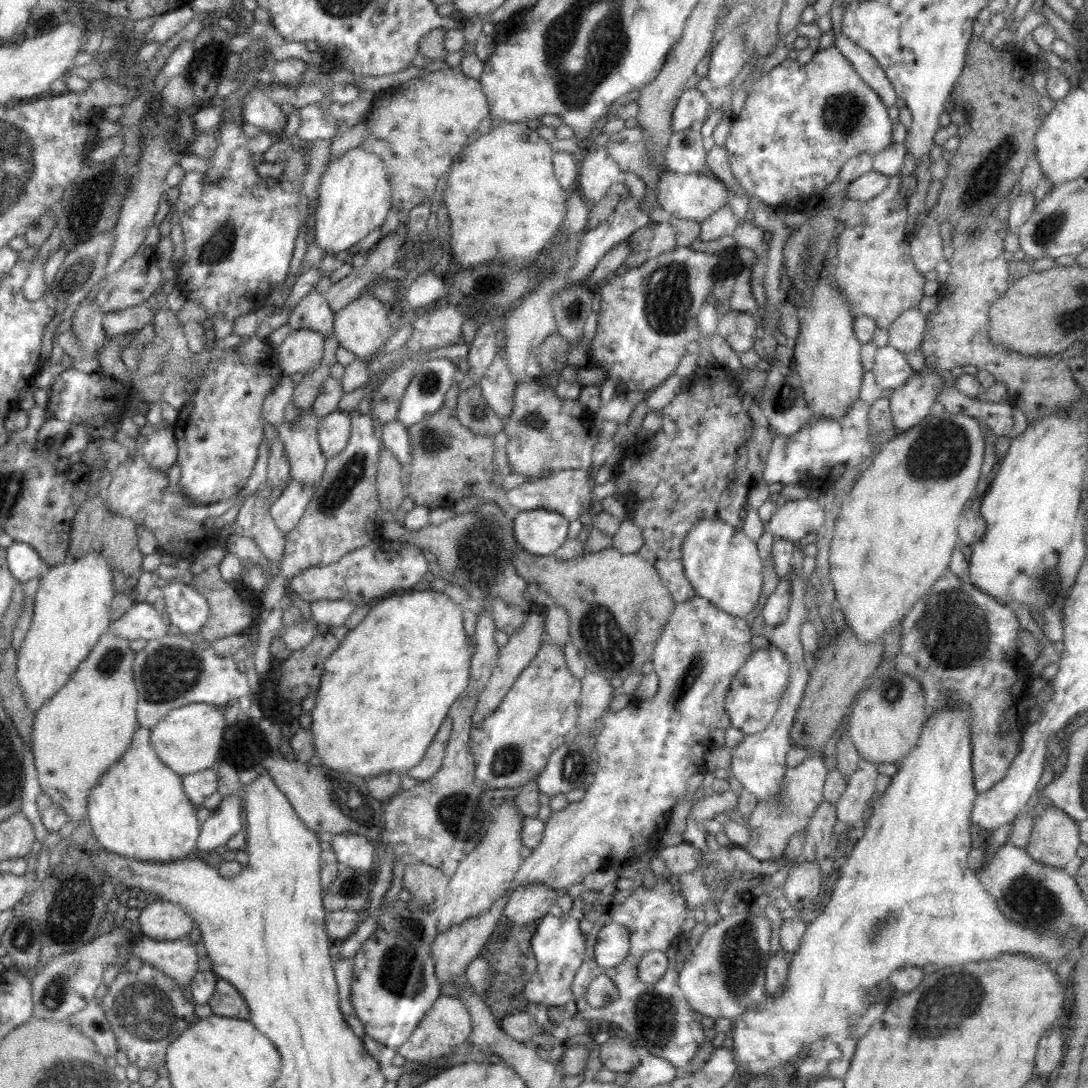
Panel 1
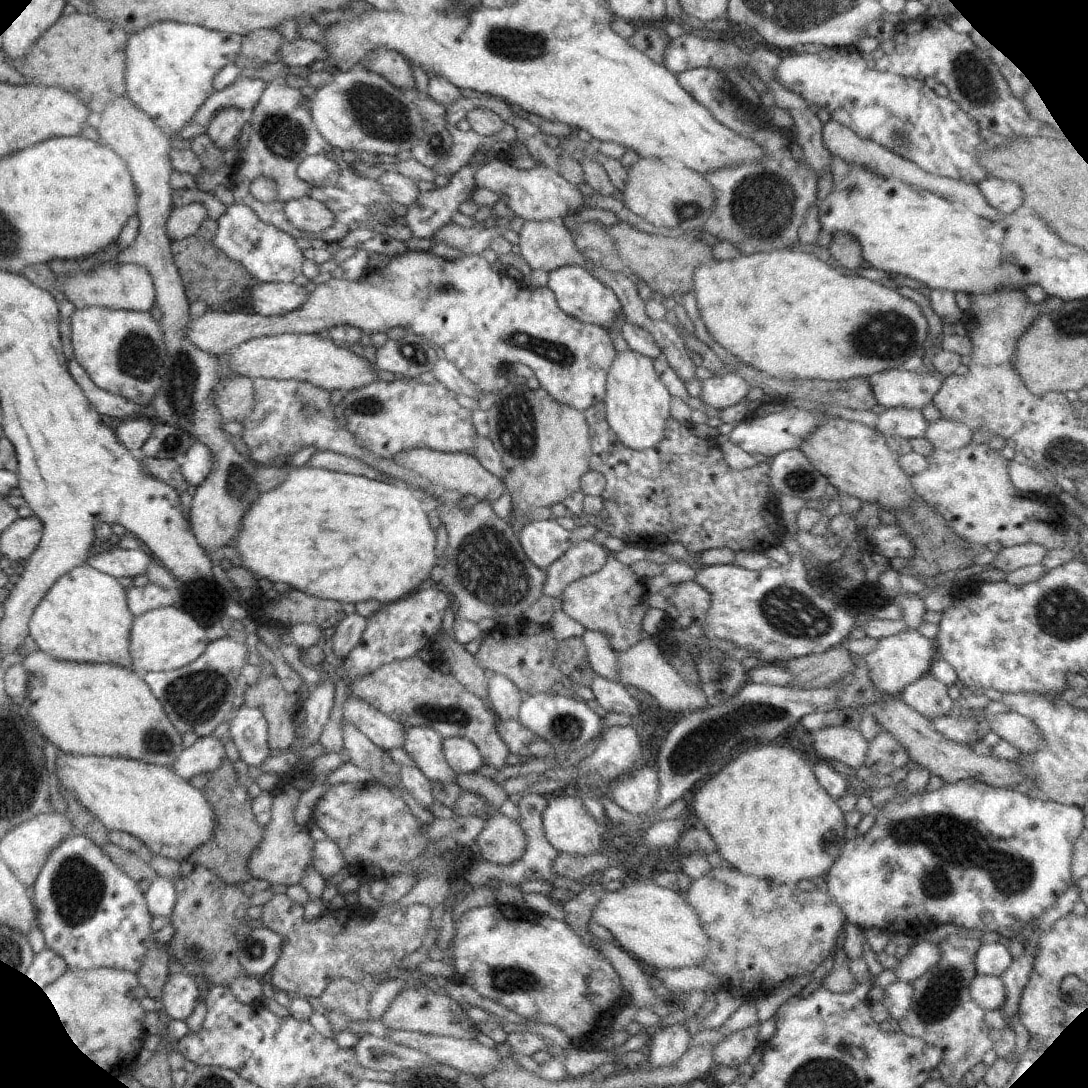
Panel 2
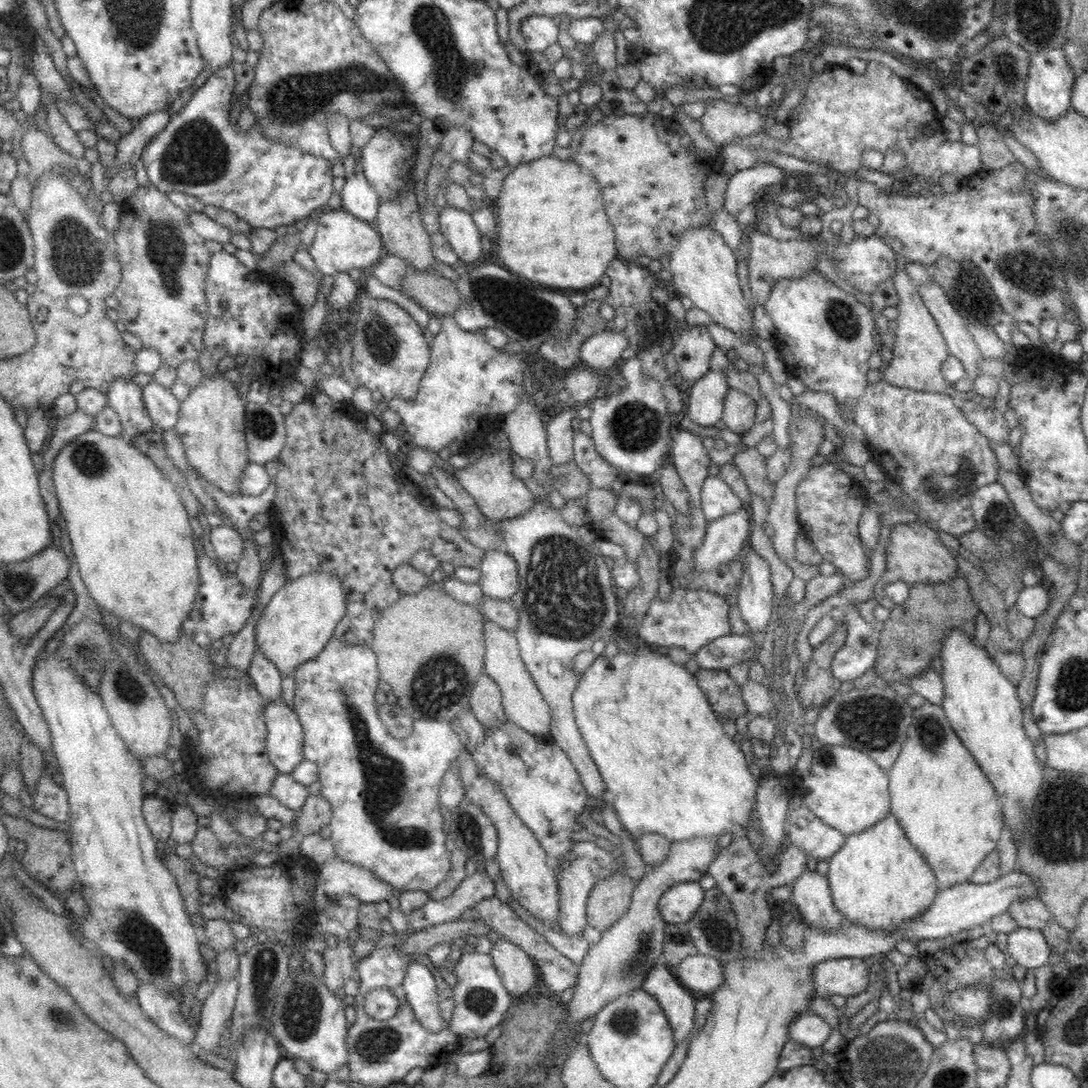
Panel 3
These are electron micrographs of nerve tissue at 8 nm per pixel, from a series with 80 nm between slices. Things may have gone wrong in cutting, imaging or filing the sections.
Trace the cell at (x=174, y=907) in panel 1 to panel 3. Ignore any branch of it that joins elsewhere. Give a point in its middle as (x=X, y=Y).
(x=847, y=977)

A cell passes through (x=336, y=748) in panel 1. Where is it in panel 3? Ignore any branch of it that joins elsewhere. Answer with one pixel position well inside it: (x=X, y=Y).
(x=668, y=768)

